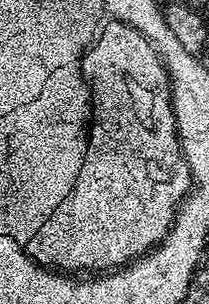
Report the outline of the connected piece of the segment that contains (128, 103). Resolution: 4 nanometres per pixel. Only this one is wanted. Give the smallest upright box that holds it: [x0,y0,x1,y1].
[25,19,193,275]

